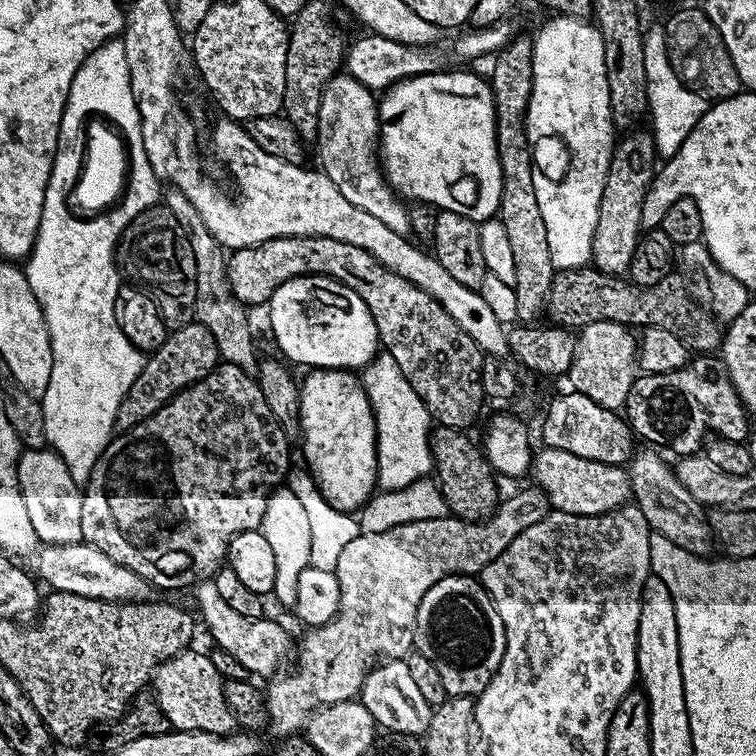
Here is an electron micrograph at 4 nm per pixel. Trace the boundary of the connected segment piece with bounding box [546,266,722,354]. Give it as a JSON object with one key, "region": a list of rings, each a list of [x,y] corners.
{"region":[[[594,266],[566,268],[557,271],[552,280],[546,316],[553,325],[569,330],[581,330],[590,323],[603,320],[625,326],[640,324],[665,328],[670,330],[670,334],[682,338],[693,353],[715,353],[722,344],[721,321],[703,303],[696,304],[695,299],[697,297],[689,288],[687,279],[676,270],[669,272],[662,282],[654,282],[654,286],[643,288],[623,275],[611,276]]]}

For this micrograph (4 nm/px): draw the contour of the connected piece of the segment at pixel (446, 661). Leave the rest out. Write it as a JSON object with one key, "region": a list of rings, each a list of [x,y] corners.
{"region":[[[447,576],[430,590],[418,606],[415,651],[422,653],[442,677],[449,696],[479,696],[494,678],[506,650],[506,630],[498,610],[476,576]]]}

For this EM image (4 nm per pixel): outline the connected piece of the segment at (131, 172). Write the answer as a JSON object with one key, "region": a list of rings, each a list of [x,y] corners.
{"region":[[[93,112],[92,118],[80,122],[80,152],[76,159],[76,178],[72,188],[86,188],[80,194],[80,210],[74,212],[74,218],[104,218],[112,216],[122,207],[123,199],[127,198],[136,177],[136,159],[134,158],[134,141],[118,130],[106,130],[102,116]]]}

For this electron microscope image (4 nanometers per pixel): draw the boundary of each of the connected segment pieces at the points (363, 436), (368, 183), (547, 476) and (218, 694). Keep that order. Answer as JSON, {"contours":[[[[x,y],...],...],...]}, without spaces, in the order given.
{"contours":[[[[318,368],[307,373],[309,376],[302,380],[300,384],[300,436],[304,440],[304,456],[308,459],[307,467],[310,469],[311,476],[316,482],[321,495],[328,501],[328,504],[339,511],[355,513],[368,503],[377,487],[376,479],[376,416],[372,413],[372,403],[368,400],[368,389],[362,383],[355,371],[342,368]]],[[[347,74],[333,76],[324,87],[322,102],[318,106],[314,147],[320,155],[319,167],[353,206],[374,214],[374,218],[390,226],[390,230],[407,237],[412,232],[408,208],[398,199],[397,193],[388,187],[378,163],[379,134],[380,110],[373,89],[362,86],[362,82]]],[[[541,447],[532,457],[530,476],[533,476],[535,487],[548,495],[548,503],[555,511],[574,514],[575,516],[597,516],[629,503],[632,496],[632,481],[621,465],[606,465],[605,462],[594,462],[580,458],[566,450]]],[[[185,650],[171,656],[166,662],[156,665],[150,681],[156,687],[154,698],[166,714],[169,725],[178,731],[206,731],[210,734],[227,736],[237,731],[236,715],[226,702],[225,679],[214,666],[211,655]]]]}

